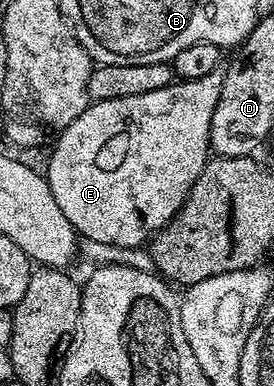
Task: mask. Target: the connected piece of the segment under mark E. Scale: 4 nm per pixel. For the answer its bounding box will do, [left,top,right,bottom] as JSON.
[47,68,225,248]

